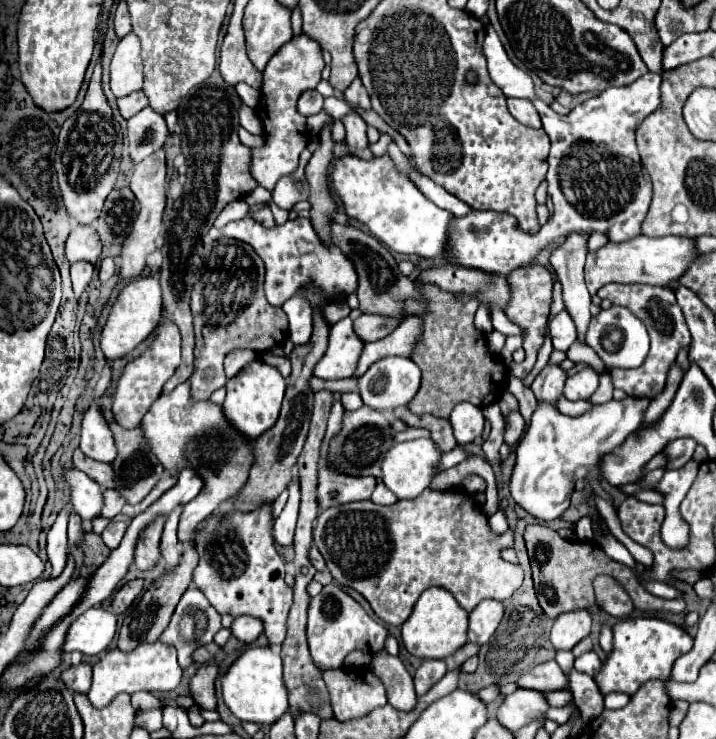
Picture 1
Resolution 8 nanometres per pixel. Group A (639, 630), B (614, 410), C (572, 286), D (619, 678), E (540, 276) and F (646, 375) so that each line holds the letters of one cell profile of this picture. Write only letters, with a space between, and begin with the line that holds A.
A D
B
C
E
F

